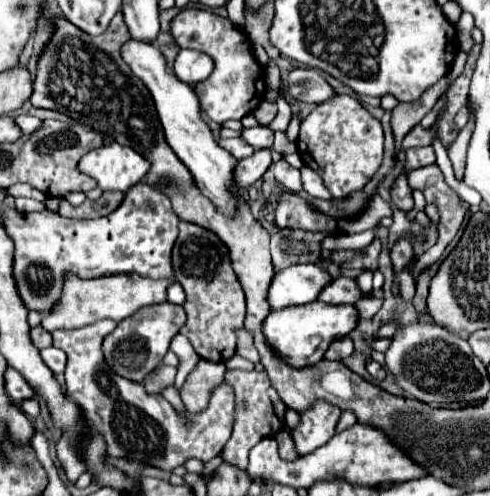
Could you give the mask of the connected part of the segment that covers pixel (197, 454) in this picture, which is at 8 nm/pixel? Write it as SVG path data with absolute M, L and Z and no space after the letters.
M100 320L100 322L94 322L90 326L78 328L78 330L56 330L56 332L52 332L52 344L56 348L64 350L68 356L66 370L64 370L64 378L66 378L66 388L64 388L66 392L64 394L68 400L72 400L80 406L80 410L84 412L86 426L104 438L108 456L110 458L138 460L138 462L150 464L150 466L164 470L164 472L172 472L174 468L182 466L188 458L198 458L202 462L216 458L222 452L224 444L228 442L228 438L232 434L232 426L234 426L234 390L232 390L232 386L228 382L222 382L220 386L216 386L212 390L210 402L204 410L200 410L196 414L192 414L192 412L180 414L160 394L150 394L144 388L144 384L122 378L108 368L108 364L104 360L104 352L102 352L102 342L114 328L116 328L114 320Z

